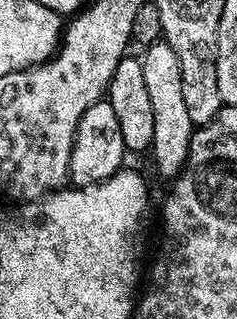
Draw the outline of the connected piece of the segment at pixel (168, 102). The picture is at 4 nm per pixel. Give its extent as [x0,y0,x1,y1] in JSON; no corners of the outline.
[140,40,194,180]

